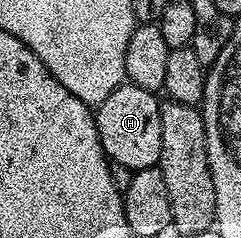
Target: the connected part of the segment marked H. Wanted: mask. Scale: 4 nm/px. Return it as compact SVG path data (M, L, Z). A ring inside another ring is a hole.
M125 81L105 101L94 108L93 114L99 140L108 160L125 165L130 171L144 171L158 164L161 157L161 99L156 92L146 91Z

